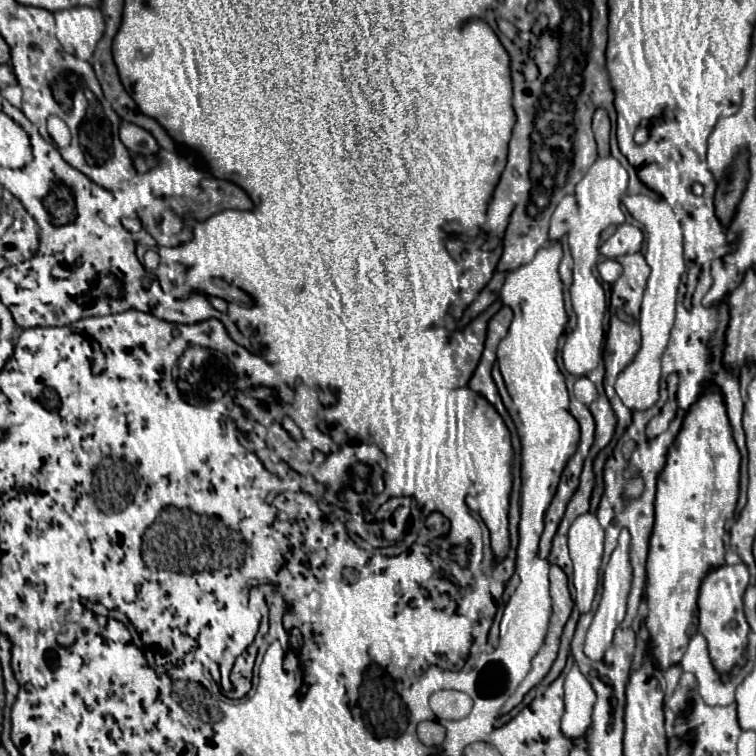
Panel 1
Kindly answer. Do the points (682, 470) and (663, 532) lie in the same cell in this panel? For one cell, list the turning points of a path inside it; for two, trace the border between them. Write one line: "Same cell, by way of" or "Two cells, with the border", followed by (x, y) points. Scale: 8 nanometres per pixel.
Same cell, by way of (679, 502)

